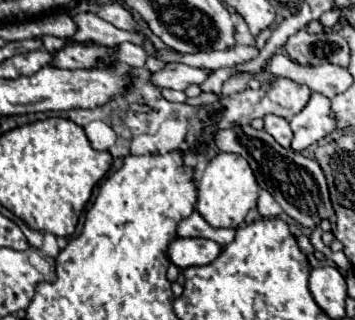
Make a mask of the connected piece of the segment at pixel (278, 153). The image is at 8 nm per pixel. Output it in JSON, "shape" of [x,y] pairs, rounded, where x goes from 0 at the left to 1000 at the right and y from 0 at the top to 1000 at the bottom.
{"shape":[[[707,391],[645,397],[600,416],[600,447],[617,472],[690,491],[724,553],[730,584],[758,597],[769,622],[792,641],[792,653],[842,703],[887,716],[910,684],[927,684],[944,666],[927,628],[921,566],[899,509],[876,491],[831,478],[825,466],[792,459],[752,409],[713,403]]]}

